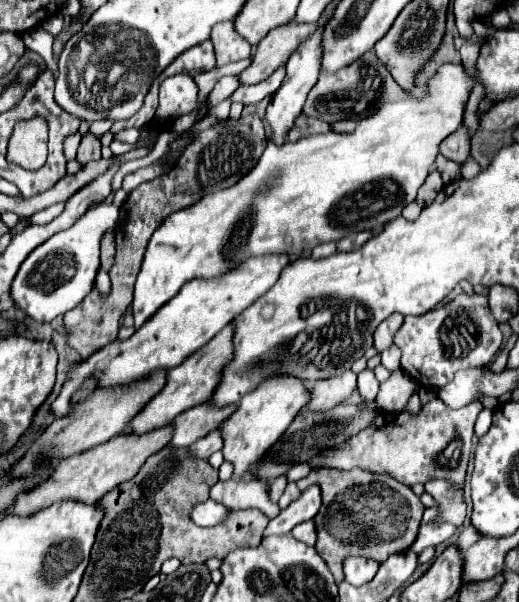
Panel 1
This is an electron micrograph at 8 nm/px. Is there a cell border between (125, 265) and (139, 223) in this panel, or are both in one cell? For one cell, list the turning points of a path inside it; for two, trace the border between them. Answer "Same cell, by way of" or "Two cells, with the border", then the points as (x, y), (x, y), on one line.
Same cell, by way of (127, 243)

